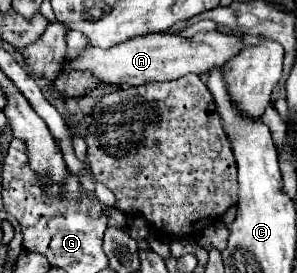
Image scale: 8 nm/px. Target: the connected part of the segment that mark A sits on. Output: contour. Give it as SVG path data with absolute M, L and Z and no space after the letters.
M199 32L191 38L183 38L179 34L147 34L143 38L133 38L131 42L123 42L111 50L99 50L99 48L87 48L81 52L71 66L75 70L91 70L95 78L99 78L103 84L149 84L149 82L163 82L163 80L177 80L185 74L209 74L211 70L221 68L225 62L229 62L233 56L237 56L243 50L241 38L233 34L221 34L221 32Z

